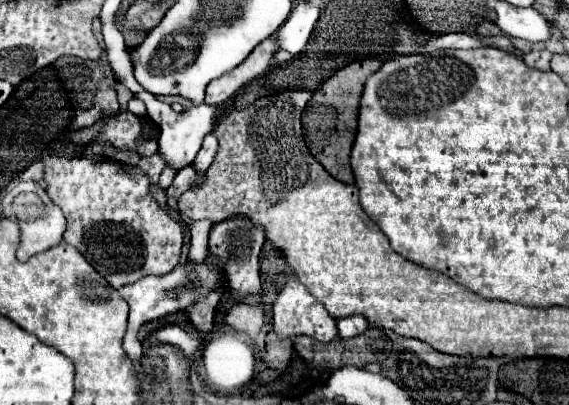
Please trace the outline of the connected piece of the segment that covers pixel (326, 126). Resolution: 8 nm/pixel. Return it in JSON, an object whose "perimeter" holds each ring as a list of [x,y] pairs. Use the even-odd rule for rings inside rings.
{"perimeter":[[[364,59],[340,69],[312,93],[312,99],[302,113],[302,129],[308,149],[328,169],[328,173],[342,183],[348,183],[348,145],[352,145],[356,137],[362,85],[374,71],[380,69],[380,65],[382,63],[378,59]]]}

